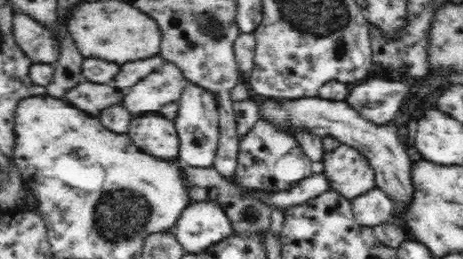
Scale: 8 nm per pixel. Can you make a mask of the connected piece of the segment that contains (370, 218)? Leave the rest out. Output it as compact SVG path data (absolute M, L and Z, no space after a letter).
M375 186L351 202L351 211L359 225L374 227L381 223L398 221L394 201L379 187Z

